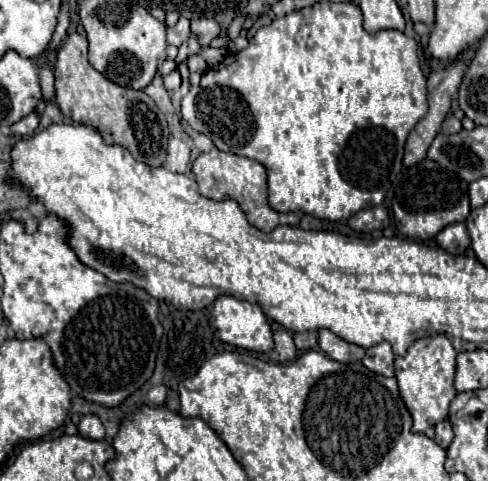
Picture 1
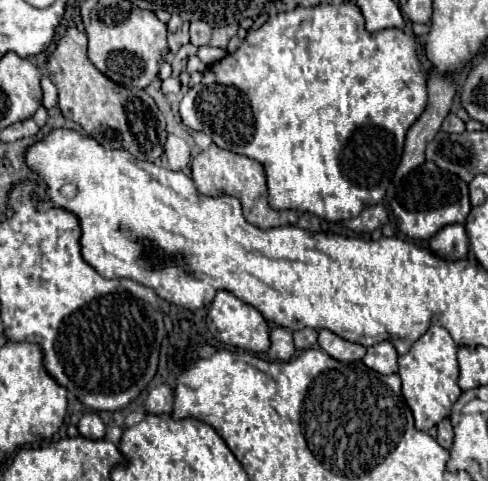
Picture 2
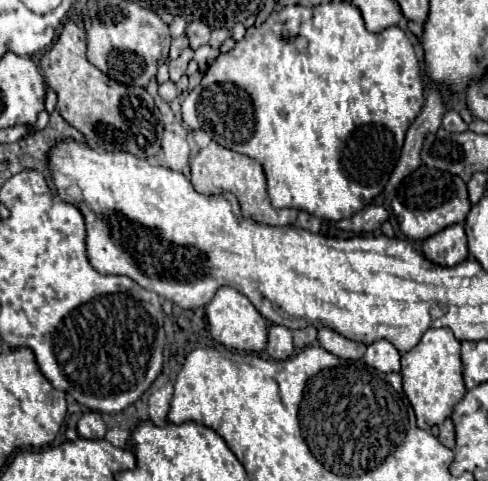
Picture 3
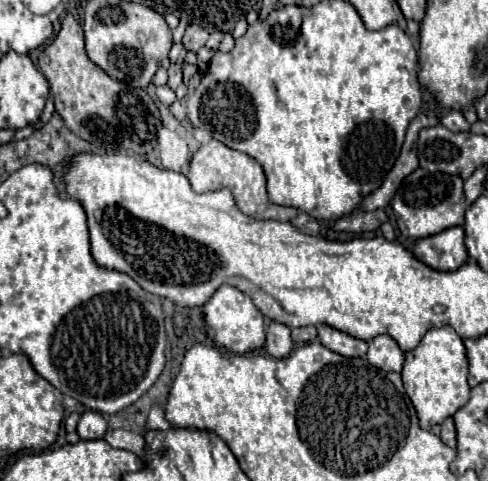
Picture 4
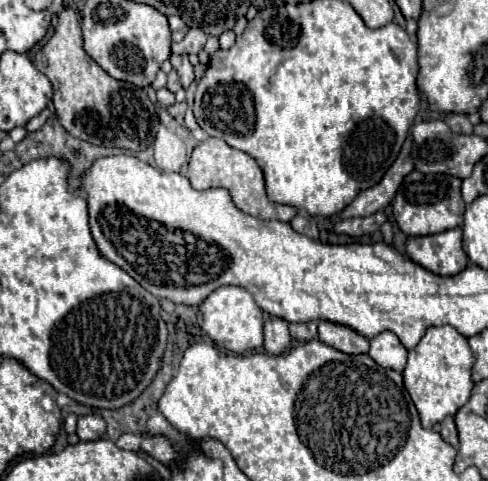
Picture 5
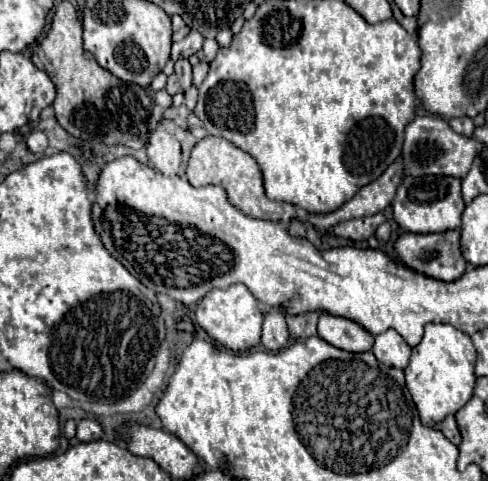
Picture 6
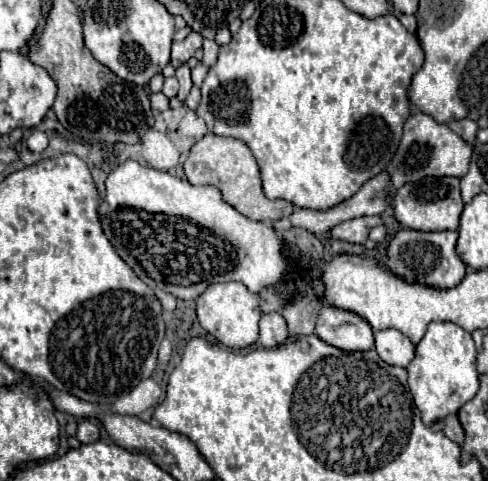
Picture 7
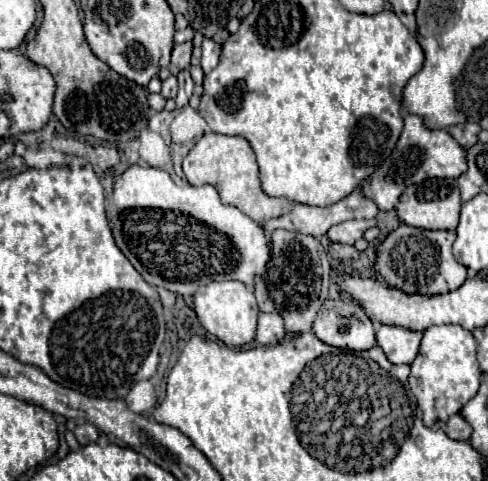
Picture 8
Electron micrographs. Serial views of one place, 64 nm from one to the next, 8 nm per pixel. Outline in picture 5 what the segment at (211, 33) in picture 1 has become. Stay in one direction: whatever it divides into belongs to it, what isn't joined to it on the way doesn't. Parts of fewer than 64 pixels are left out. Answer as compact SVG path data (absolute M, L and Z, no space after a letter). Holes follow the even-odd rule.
M190 28L180 44L178 42L172 44L172 54L198 54L204 48L206 38L208 36L200 28Z

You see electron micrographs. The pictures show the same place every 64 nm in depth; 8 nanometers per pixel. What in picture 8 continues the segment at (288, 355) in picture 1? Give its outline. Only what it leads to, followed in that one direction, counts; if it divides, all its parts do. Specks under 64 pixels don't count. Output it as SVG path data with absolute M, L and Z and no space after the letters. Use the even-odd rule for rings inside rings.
M260 312L256 338L254 338L258 344L278 344L284 338L284 334L286 334L284 320L278 312L272 312L272 314Z

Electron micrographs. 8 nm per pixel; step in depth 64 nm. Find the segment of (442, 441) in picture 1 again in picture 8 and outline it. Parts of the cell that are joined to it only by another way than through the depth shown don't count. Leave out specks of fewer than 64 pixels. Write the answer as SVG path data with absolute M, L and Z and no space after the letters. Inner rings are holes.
M454 414L448 422L446 422L446 428L444 432L454 438L454 440L468 440L470 434L472 434L472 428L470 424L460 416L460 414Z

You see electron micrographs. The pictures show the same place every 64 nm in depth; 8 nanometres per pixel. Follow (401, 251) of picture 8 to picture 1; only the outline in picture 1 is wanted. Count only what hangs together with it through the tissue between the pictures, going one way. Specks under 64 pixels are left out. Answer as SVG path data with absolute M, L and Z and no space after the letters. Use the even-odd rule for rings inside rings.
M450 224L448 228L440 230L436 236L436 244L448 254L454 254L454 256L466 254L470 248L470 236L466 230L466 224Z

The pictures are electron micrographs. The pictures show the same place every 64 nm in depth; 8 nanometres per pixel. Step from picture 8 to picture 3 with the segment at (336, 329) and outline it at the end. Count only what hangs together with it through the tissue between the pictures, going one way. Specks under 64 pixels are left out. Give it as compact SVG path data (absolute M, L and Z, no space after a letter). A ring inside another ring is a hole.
M320 328L318 330L318 342L320 342L322 348L326 348L328 352L332 352L334 356L340 356L344 360L358 360L366 352L366 344L348 340L342 334L338 334L330 328Z

